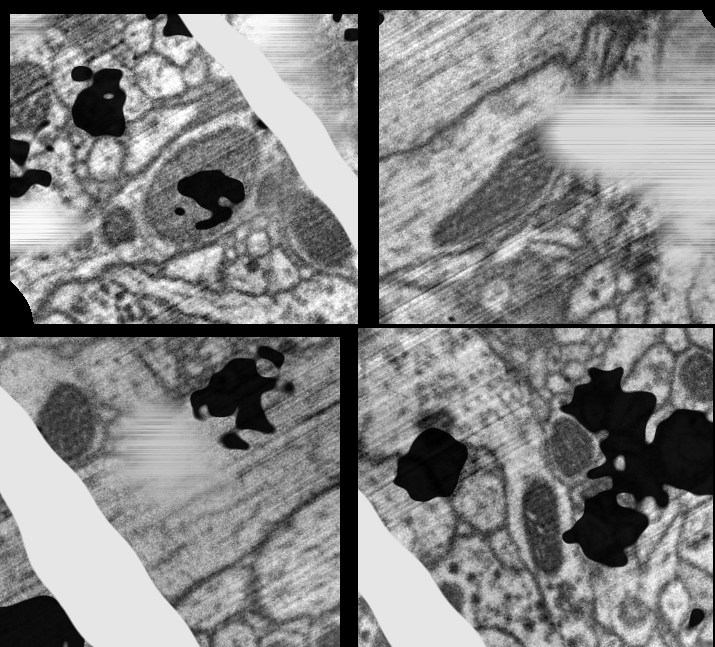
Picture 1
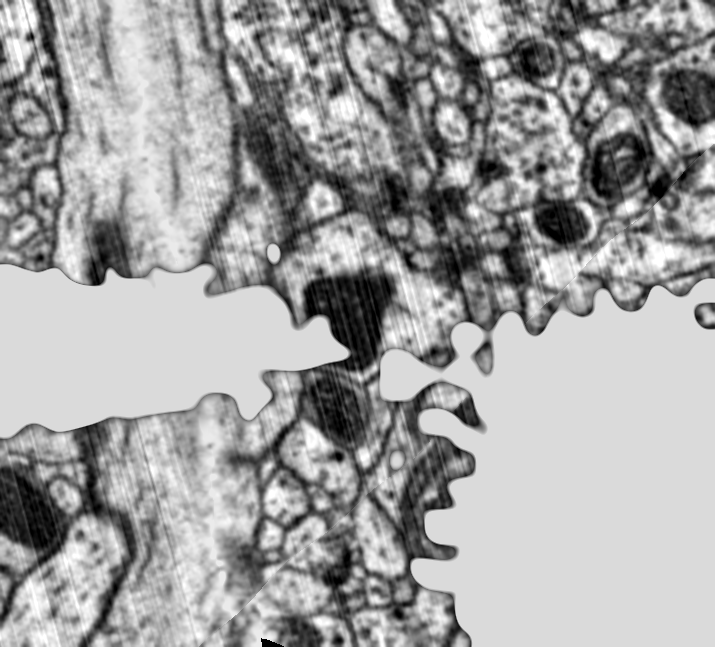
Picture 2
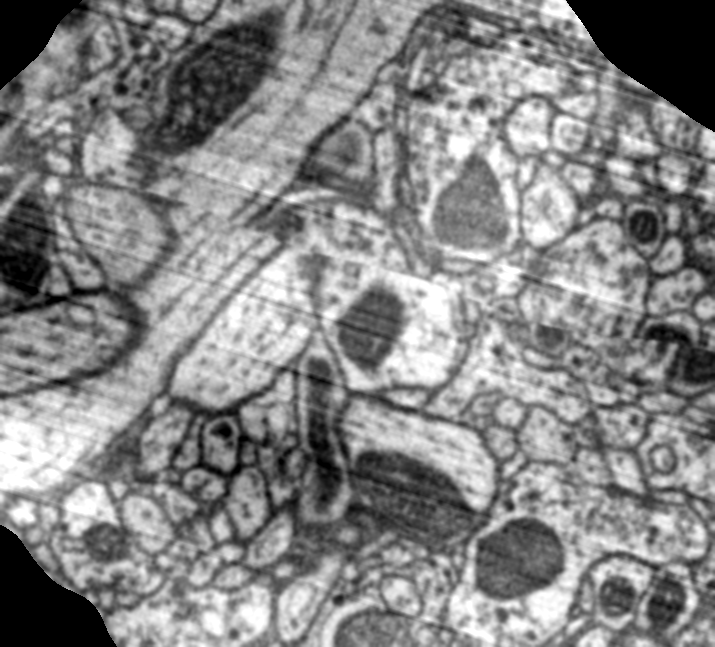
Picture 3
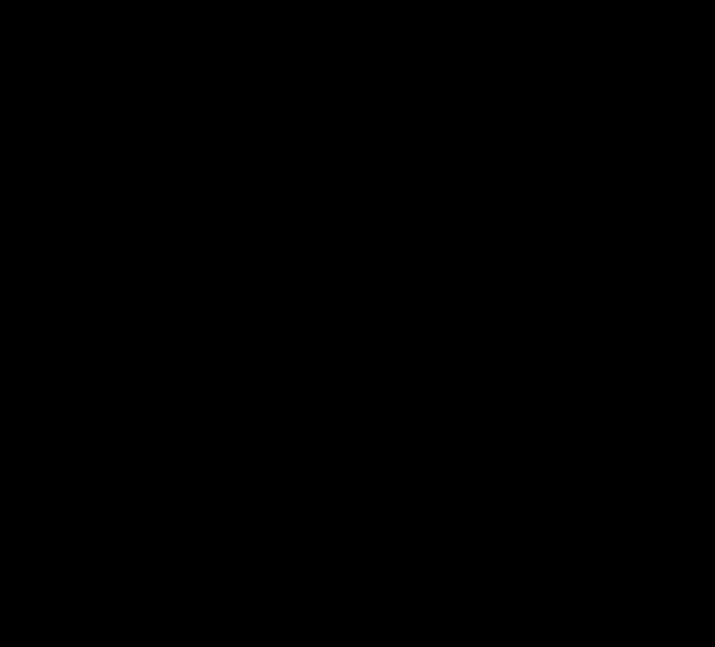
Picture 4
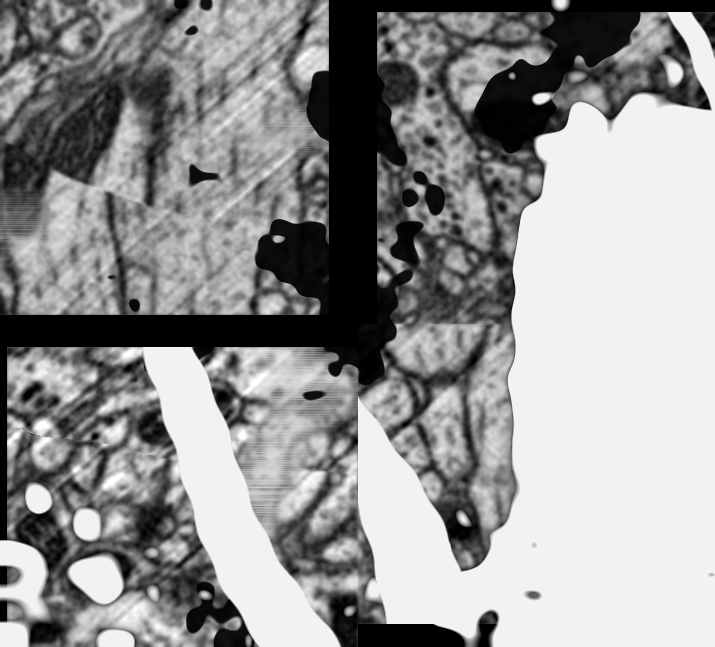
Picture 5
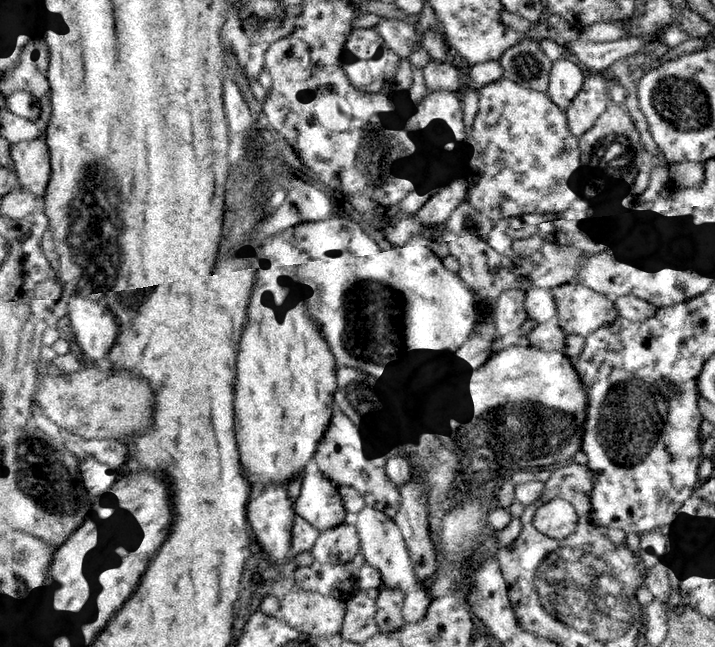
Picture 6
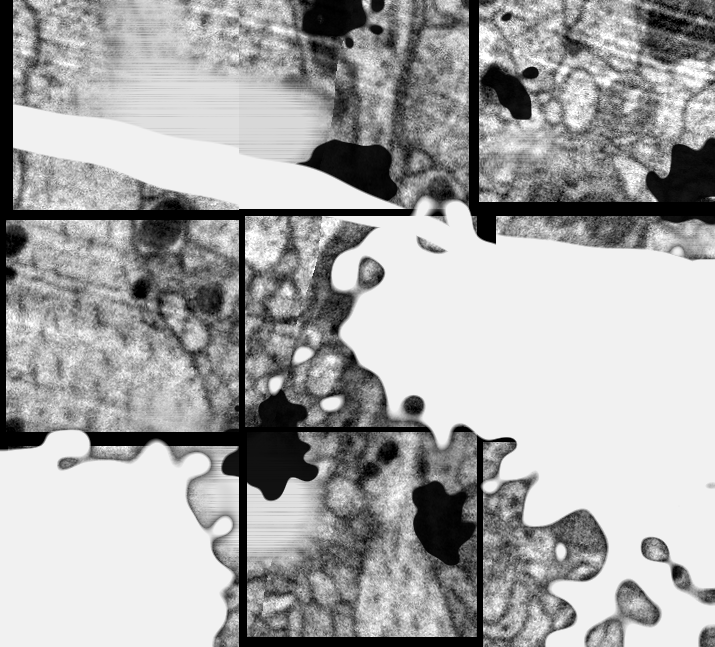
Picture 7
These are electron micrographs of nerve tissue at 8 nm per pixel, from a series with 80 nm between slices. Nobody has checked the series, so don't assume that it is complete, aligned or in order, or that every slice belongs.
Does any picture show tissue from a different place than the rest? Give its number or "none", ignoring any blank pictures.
7

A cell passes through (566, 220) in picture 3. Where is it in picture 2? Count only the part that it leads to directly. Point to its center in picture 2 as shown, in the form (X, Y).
(453, 125)

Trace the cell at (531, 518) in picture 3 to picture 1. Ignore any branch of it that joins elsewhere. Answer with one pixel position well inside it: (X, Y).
(468, 590)

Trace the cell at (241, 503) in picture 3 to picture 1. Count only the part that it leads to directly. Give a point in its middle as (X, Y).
(104, 164)

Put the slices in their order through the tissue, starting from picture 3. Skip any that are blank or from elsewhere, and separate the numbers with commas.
3, 6, 2, 5, 1

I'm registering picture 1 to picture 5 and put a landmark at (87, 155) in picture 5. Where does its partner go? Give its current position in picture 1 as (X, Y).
(503, 179)

